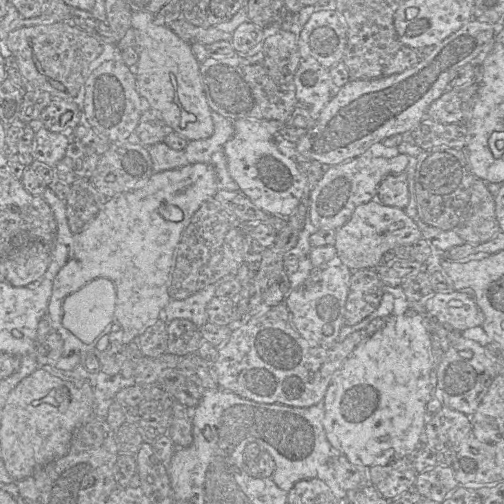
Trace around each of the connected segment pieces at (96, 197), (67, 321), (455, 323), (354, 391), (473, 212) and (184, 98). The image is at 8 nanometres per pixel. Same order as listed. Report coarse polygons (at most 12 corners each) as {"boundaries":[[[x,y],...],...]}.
{"boundaries":[[[90,179],[73,182],[65,200],[71,232],[87,226],[107,199]],[[113,282],[65,298],[62,325],[91,344],[112,323]],[[472,289],[436,292],[426,308],[459,332],[484,321]],[[410,309],[333,376],[323,426],[355,466],[408,456],[433,351]],[[475,179],[466,217],[455,229],[466,243],[501,231],[495,197]],[[132,12],[145,106],[187,141],[214,132],[191,44]]]}

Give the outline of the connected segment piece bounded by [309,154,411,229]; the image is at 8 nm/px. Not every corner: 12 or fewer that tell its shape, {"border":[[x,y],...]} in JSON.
{"border":[[359,156],[325,168],[309,195],[315,229],[339,229],[411,157]]}

